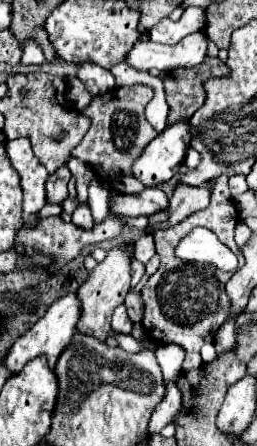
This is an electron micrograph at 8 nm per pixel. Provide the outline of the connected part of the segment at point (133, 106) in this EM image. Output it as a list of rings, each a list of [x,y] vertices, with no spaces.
[[[131,85],[131,87],[117,87],[105,95],[93,97],[91,103],[81,109],[81,115],[91,119],[91,127],[83,141],[75,147],[73,157],[85,161],[93,169],[103,169],[105,181],[113,183],[123,177],[133,177],[133,163],[149,145],[157,131],[145,119],[145,105],[151,101],[153,89],[147,85]]]

